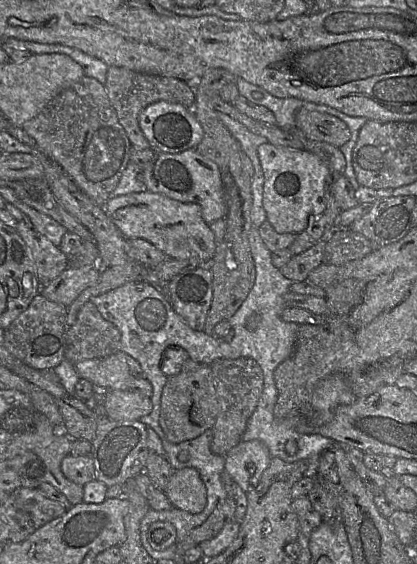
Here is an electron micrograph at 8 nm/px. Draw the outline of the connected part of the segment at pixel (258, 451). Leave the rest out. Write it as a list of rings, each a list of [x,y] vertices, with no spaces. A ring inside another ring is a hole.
[[[240,441],[225,456],[225,472],[247,493],[257,485],[270,459],[271,455],[263,442]]]

